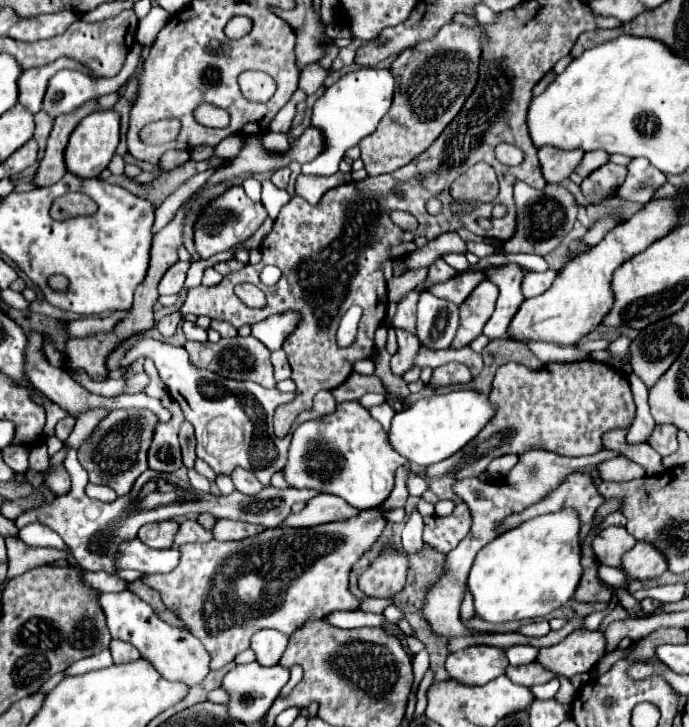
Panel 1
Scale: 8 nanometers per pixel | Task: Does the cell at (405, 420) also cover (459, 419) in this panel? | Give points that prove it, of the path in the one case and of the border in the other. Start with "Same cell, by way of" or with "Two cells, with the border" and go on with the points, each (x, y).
Same cell, by way of (432, 419)

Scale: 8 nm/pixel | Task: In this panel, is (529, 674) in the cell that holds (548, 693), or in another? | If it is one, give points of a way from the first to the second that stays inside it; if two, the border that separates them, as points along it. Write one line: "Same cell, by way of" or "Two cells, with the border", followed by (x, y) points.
Two cells, with the border (530, 687), (533, 687), (534, 685), (541, 685), (547, 683), (548, 681), (551, 681), (555, 678)

